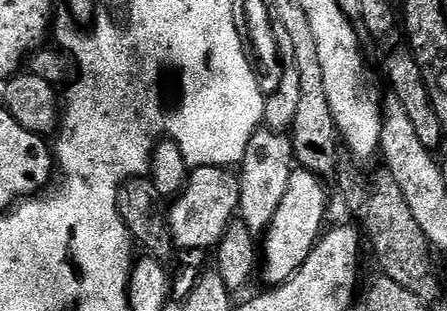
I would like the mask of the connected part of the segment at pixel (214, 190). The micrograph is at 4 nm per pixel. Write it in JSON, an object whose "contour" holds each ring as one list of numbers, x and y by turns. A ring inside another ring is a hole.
{"contour":[[199,165,189,174,188,184,168,209,170,234,179,250,213,250,220,243,224,231,235,220,242,194,242,183,229,168,221,165]]}

